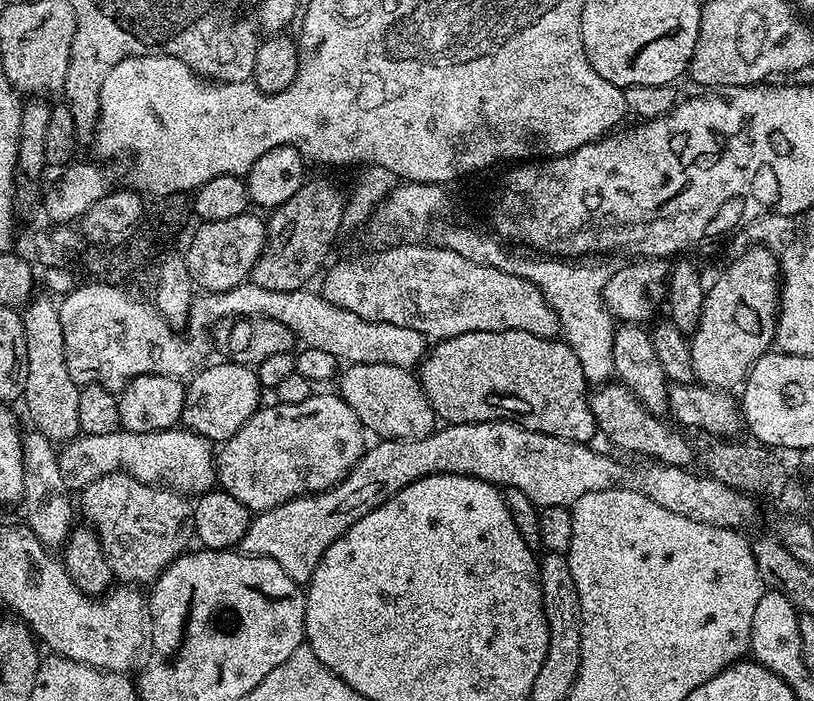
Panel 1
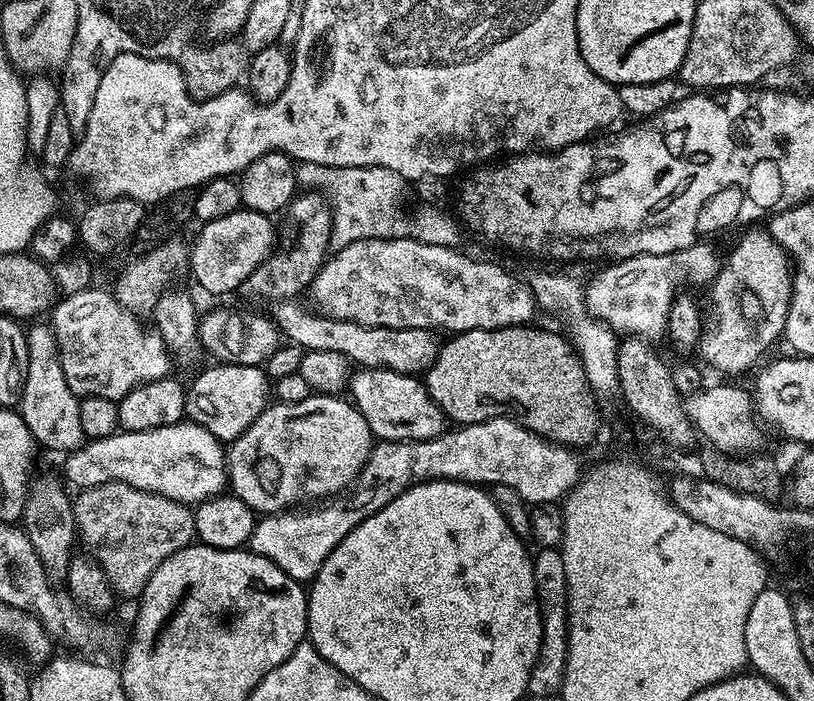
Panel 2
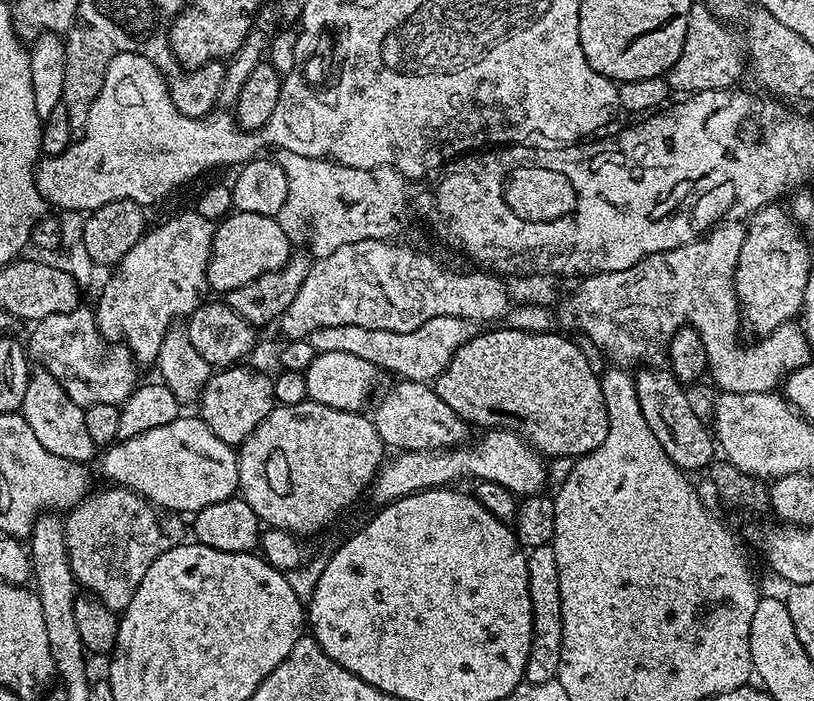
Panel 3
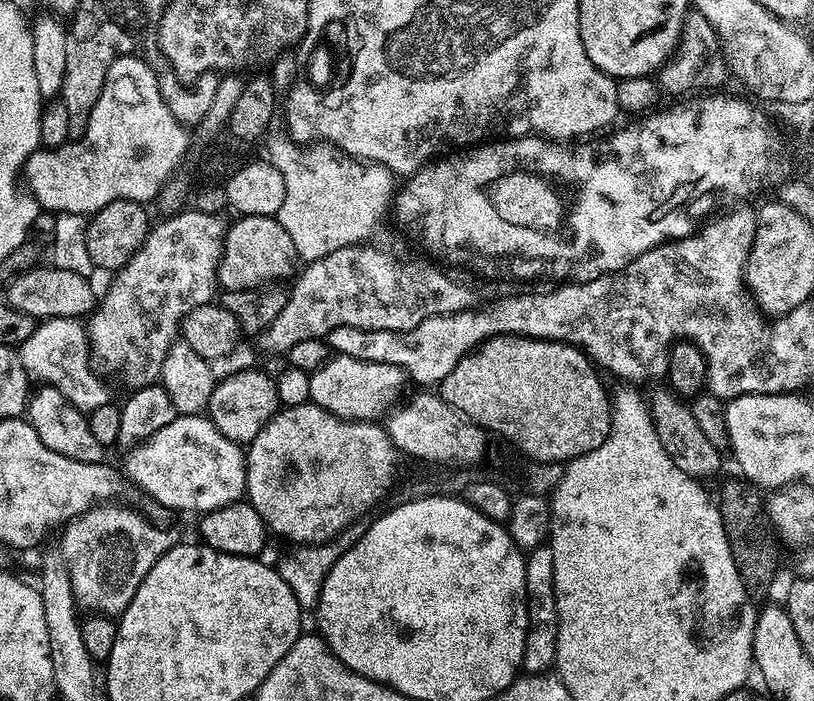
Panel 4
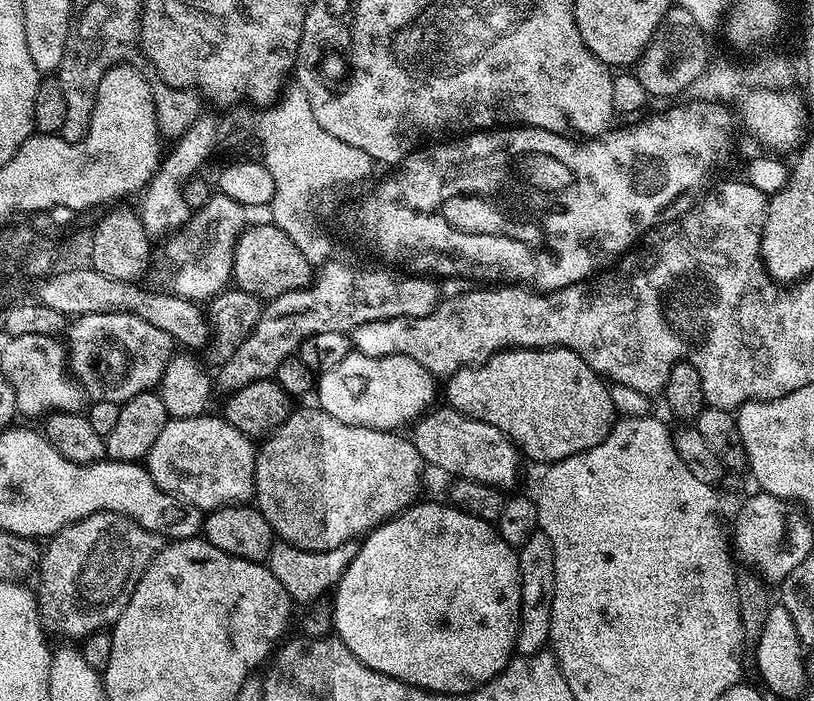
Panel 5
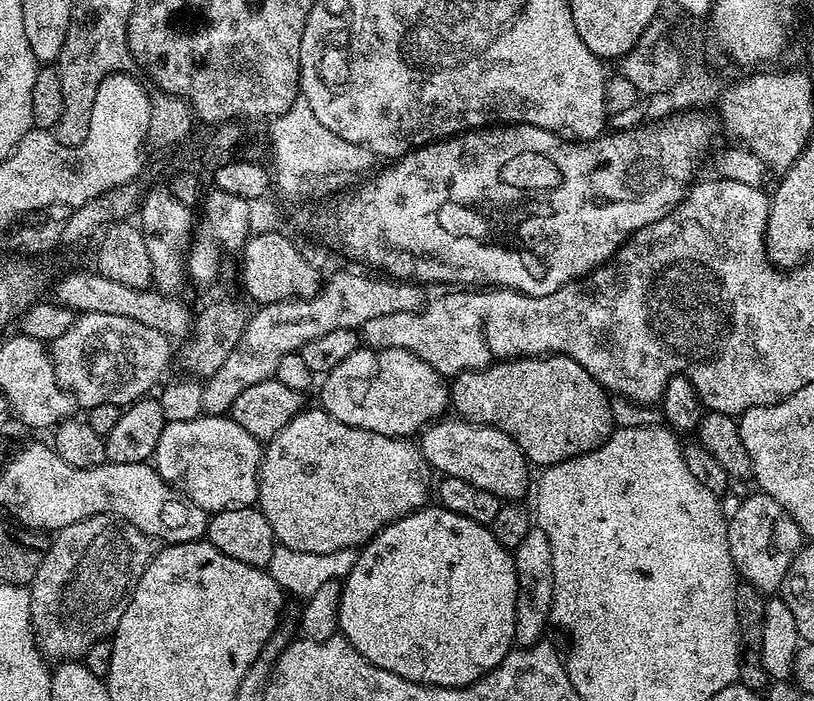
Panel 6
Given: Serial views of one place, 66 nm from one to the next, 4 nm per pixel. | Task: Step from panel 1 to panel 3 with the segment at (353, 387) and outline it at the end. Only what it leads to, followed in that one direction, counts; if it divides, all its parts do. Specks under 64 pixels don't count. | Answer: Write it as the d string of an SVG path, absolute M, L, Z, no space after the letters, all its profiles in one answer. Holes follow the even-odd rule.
M401 379L380 401L376 404L376 416L374 423L378 434L384 439L385 445L392 450L403 450L405 452L436 452L440 448L458 448L469 439L468 431L470 425L464 417L454 414L442 398L438 398L435 387L419 380Z

